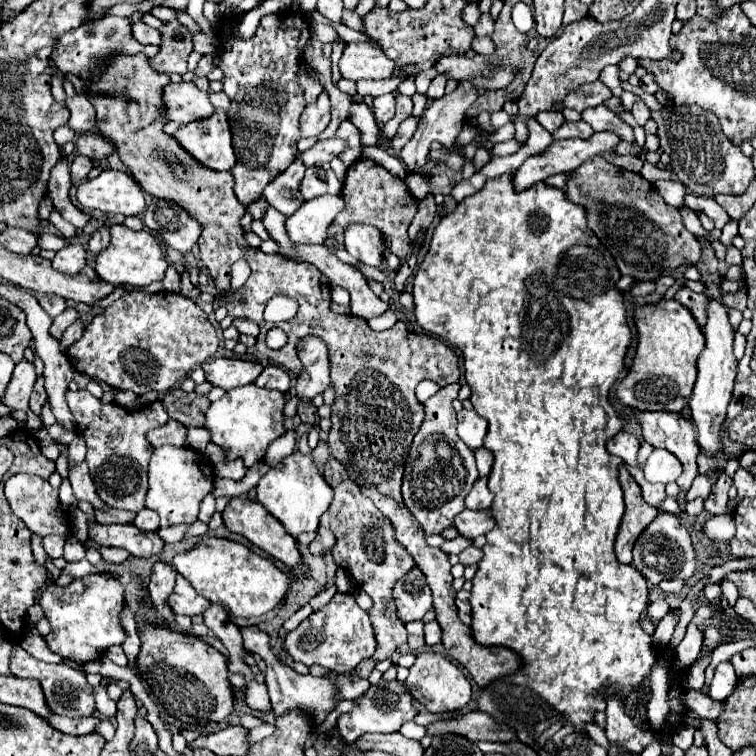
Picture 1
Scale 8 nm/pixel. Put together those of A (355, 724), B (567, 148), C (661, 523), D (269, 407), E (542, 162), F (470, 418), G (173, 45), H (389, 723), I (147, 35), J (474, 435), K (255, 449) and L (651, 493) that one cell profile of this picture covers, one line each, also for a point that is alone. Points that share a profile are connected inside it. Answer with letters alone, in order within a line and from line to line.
A H
B E
C
D K
F J
G
I
L

